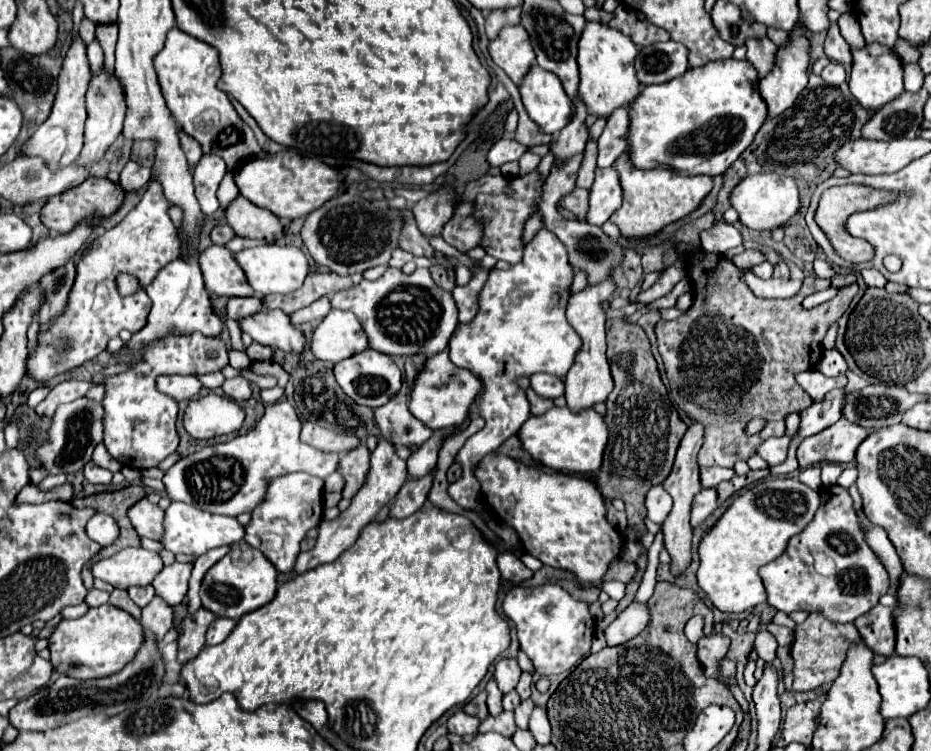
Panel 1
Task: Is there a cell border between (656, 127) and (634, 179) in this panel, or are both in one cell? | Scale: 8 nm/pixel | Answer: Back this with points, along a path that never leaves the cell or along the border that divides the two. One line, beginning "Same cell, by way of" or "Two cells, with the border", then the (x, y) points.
Two cells, with the border (628, 150), (631, 154), (631, 163), (637, 169), (649, 170), (664, 167), (686, 176), (708, 175), (712, 177)

